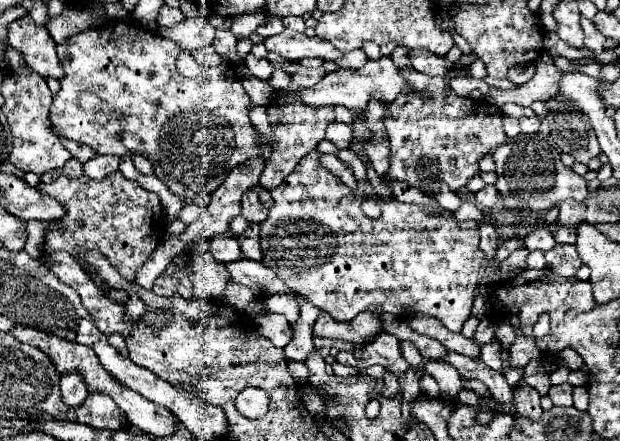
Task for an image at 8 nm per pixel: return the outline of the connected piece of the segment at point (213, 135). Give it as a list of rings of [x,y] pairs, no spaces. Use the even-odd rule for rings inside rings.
[[[106,21],[102,27],[94,29],[94,31],[84,31],[84,33],[78,33],[74,35],[74,39],[68,39],[66,43],[60,43],[58,47],[58,55],[60,55],[60,63],[66,71],[64,79],[60,81],[62,83],[62,89],[54,95],[54,101],[52,101],[52,107],[50,107],[50,131],[54,131],[56,135],[62,135],[62,137],[68,137],[68,139],[74,139],[74,141],[80,141],[80,143],[86,143],[90,145],[96,153],[110,153],[110,155],[116,155],[116,157],[124,157],[124,155],[144,155],[146,159],[150,159],[150,163],[154,165],[154,175],[178,197],[186,199],[186,201],[192,201],[196,199],[198,195],[210,195],[218,185],[222,185],[222,181],[226,179],[226,175],[240,163],[244,163],[246,159],[250,157],[258,157],[262,155],[260,151],[260,145],[254,137],[254,127],[248,119],[248,109],[250,109],[250,97],[246,95],[238,75],[236,75],[236,67],[222,61],[220,55],[216,55],[216,51],[212,47],[206,47],[206,49],[194,49],[190,51],[190,55],[194,57],[194,61],[200,65],[200,77],[196,79],[188,79],[188,77],[182,77],[176,69],[176,61],[178,61],[178,55],[182,53],[182,47],[158,33],[152,33],[140,25],[136,25],[134,21]]]

